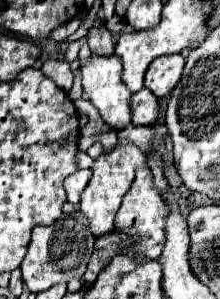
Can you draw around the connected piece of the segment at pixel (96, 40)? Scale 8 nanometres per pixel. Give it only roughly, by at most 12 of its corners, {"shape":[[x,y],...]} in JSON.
{"shape":[[96,19],[88,31],[92,53],[112,55],[112,33]]}

